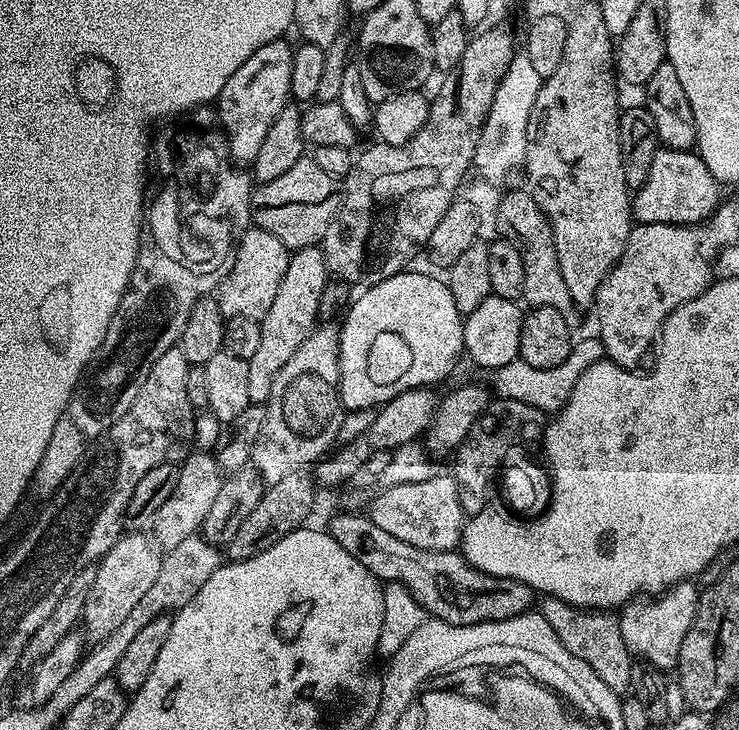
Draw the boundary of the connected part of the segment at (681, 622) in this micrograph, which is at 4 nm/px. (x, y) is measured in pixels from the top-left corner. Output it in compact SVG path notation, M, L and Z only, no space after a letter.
M681 582L659 593L655 598L636 598L619 609L622 642L633 657L661 670L675 669L686 632L694 622L698 588L695 583Z

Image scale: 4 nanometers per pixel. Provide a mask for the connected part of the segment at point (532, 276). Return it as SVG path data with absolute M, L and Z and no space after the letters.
M527 191L508 192L496 208L496 228L501 237L509 240L520 252L524 275L523 299L538 308L563 309L569 303L568 291L558 270L558 256L554 246L554 234L548 219Z

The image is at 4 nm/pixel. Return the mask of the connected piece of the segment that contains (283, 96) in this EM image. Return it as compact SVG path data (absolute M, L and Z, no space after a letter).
M281 38L274 42L266 42L230 74L226 86L222 86L220 95L214 101L214 111L219 117L220 127L227 135L231 157L237 165L251 165L258 154L262 141L266 138L266 130L278 118L284 105L290 100L290 66L292 65L293 45Z

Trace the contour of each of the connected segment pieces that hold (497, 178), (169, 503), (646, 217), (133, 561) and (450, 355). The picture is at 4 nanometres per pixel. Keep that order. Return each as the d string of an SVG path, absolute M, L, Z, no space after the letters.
M517 51L494 94L494 102L488 111L484 129L480 131L480 141L476 144L476 153L472 159L474 172L486 183L502 183L507 178L508 171L523 161L528 141L530 110L534 106L534 98L538 96L541 83L542 77L534 71L530 58L524 51Z
M196 450L188 455L176 473L174 494L170 494L166 502L162 502L158 514L154 514L152 519L150 532L155 543L161 549L167 550L176 548L182 542L186 542L186 538L197 535L204 527L204 519L206 514L210 514L210 505L214 503L221 483L222 473L211 451Z
M661 147L642 186L635 189L630 200L632 215L641 224L703 224L722 203L721 185L708 173L699 155L692 150Z
M144 532L121 535L114 546L110 546L107 554L95 565L96 577L93 578L92 585L87 585L84 594L82 632L89 641L99 642L110 638L110 634L114 634L114 630L122 626L122 621L130 615L130 610L134 610L134 606L142 602L142 594L146 594L150 586L154 586L161 559L157 545Z
M405 270L378 282L372 288L365 288L359 293L360 297L352 304L352 309L348 312L344 324L339 325L340 329L340 357L338 358L338 391L340 393L341 409L351 412L363 412L365 410L376 410L393 400L398 394L411 392L414 388L426 388L436 386L439 380L444 380L452 372L452 367L456 364L456 359L464 352L464 325L460 312L453 304L453 298L448 289L447 283L443 279L435 280L432 276L427 276L424 272L412 272Z

